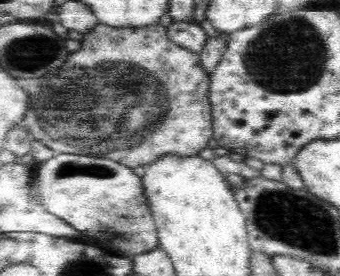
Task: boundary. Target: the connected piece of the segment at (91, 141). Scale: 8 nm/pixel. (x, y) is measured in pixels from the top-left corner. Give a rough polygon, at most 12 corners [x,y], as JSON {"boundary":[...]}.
{"boundary":[[160,22],[98,23],[22,122],[145,167],[213,137],[211,73]]}

